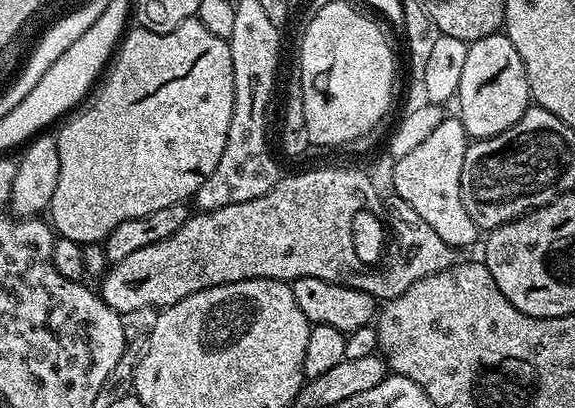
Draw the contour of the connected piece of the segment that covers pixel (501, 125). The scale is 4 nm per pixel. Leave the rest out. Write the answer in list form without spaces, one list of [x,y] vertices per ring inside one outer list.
[[[502,32],[490,33],[488,37],[477,39],[466,46],[458,101],[458,119],[471,139],[501,135],[509,131],[509,127],[513,127],[513,123],[517,123],[521,115],[525,115],[525,111],[532,104],[525,63],[521,63],[517,47],[513,47],[511,40]]]

